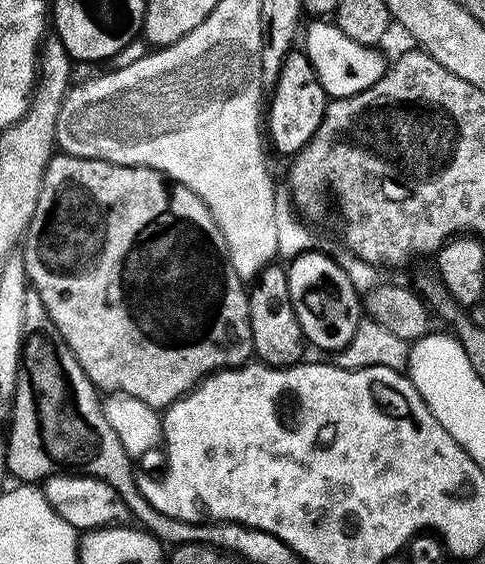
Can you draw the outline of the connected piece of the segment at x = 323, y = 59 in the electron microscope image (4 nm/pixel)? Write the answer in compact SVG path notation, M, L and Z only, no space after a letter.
M317 18L312 23L313 25L307 30L305 28L303 32L303 38L305 34L303 51L308 56L326 97L336 98L359 94L370 88L375 82L379 82L379 78L387 67L387 60L377 53L376 47L360 44L347 38L347 34L343 34L343 30L339 30L336 23L328 19Z

